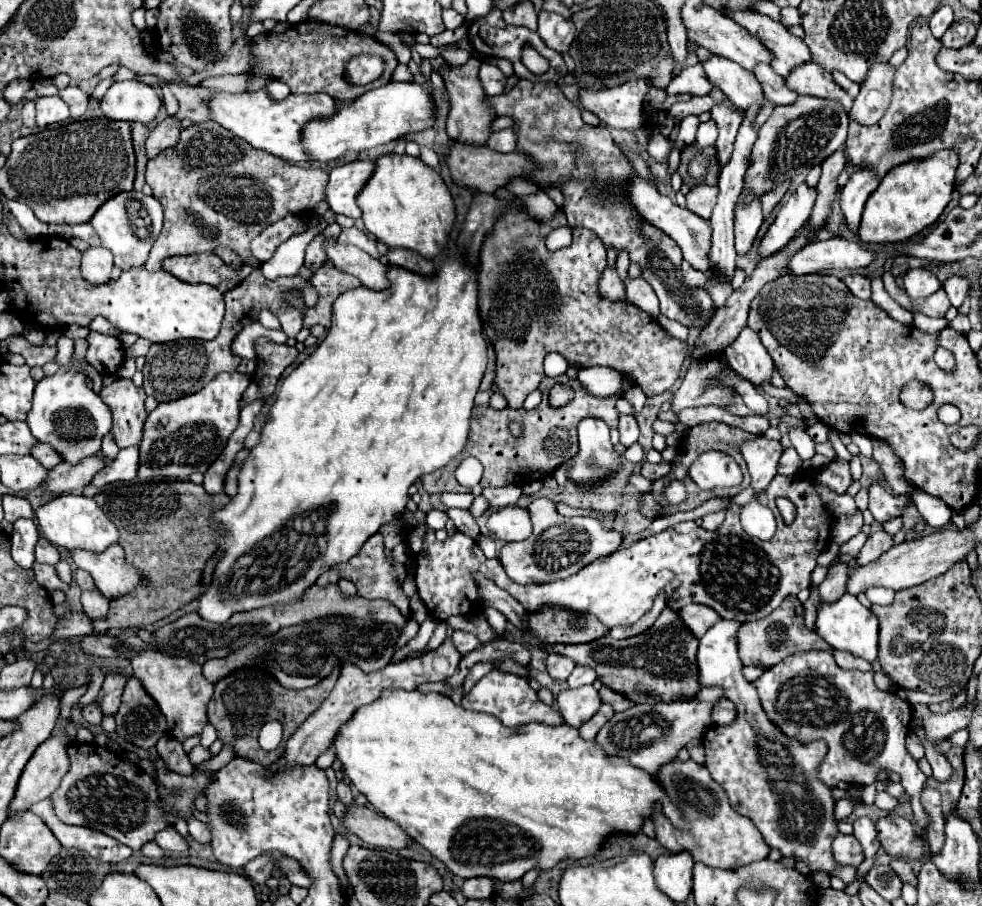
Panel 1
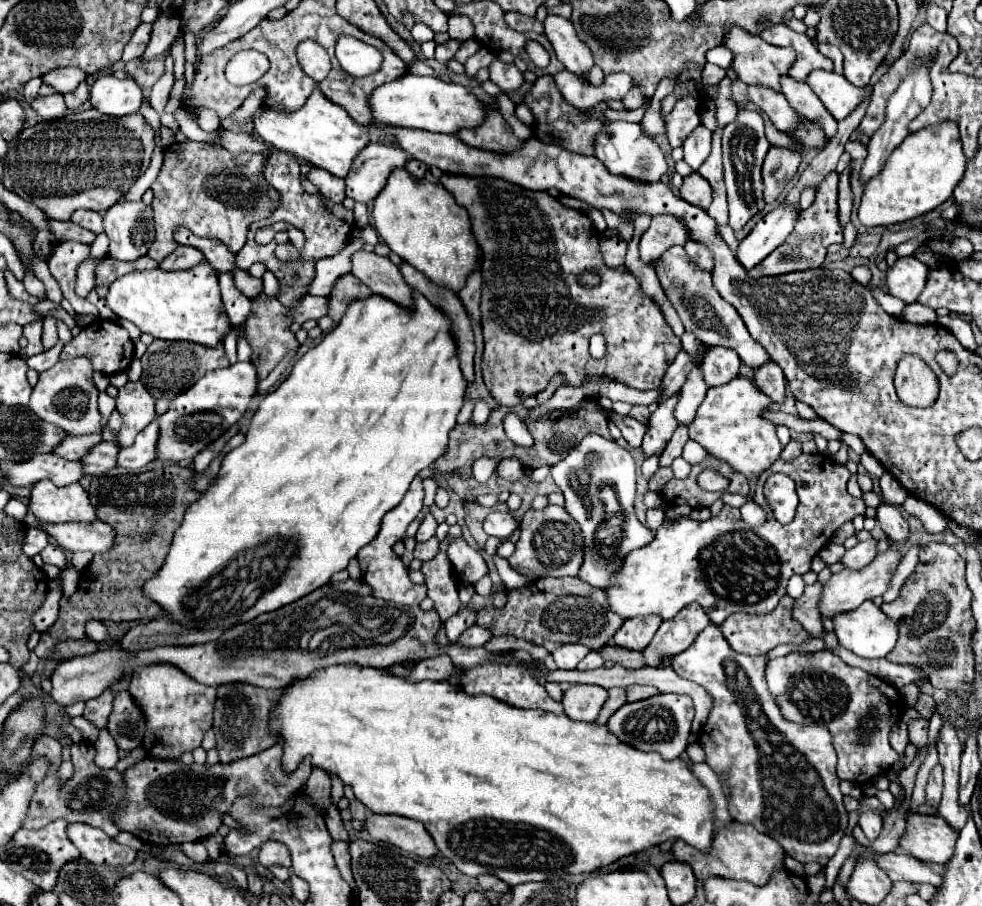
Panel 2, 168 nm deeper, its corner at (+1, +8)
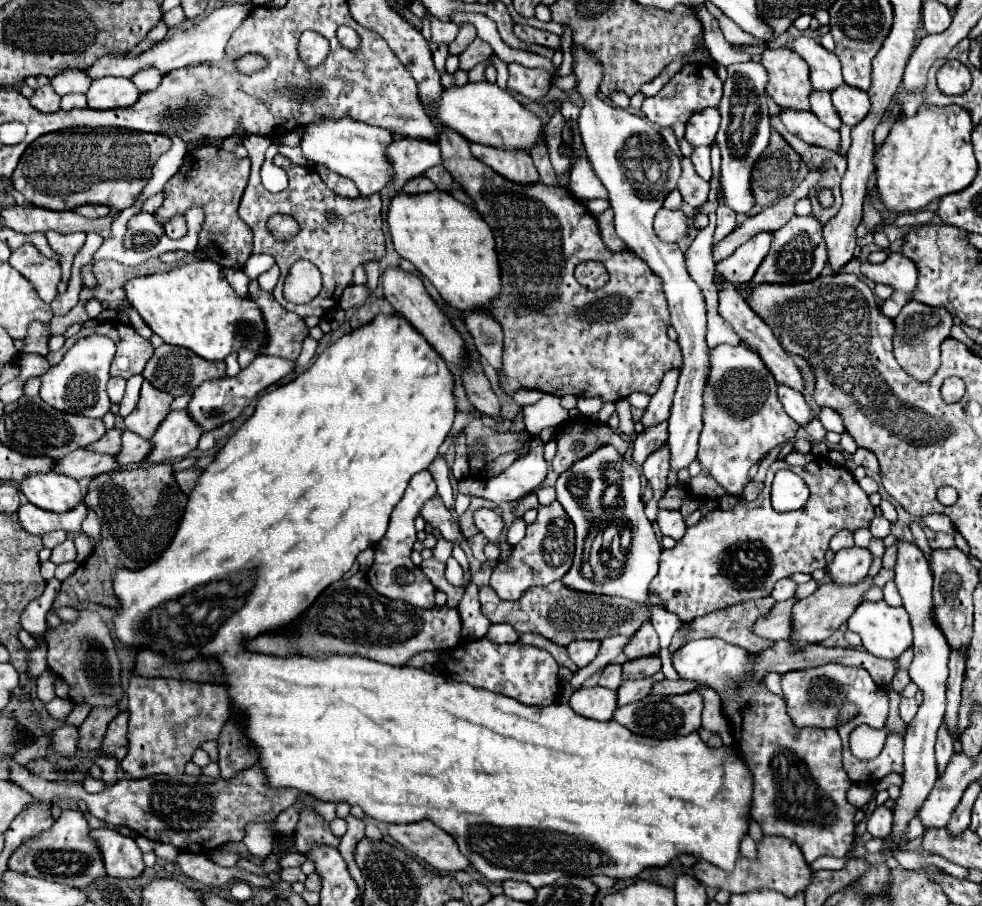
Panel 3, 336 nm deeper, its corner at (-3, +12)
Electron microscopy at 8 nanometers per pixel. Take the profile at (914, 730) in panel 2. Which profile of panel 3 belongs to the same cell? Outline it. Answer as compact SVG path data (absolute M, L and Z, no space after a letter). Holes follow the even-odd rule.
M901 698L899 712L901 712L901 718L903 718L903 722L905 722L905 724L909 724L909 722L915 718L917 708L919 708L919 704L915 702L915 698Z

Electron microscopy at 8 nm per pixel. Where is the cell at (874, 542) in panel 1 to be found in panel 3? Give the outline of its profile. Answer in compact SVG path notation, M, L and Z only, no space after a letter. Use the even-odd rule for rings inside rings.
M845 548L839 550L833 558L833 564L827 566L827 572L837 584L853 584L867 576L873 562L873 554L867 548Z

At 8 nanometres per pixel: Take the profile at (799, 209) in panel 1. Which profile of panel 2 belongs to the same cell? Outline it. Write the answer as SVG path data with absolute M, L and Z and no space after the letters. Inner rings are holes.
M777 206L769 210L755 228L739 242L735 258L745 270L751 270L759 262L763 262L777 246L781 246L789 232L793 232L793 218L797 218L799 208Z

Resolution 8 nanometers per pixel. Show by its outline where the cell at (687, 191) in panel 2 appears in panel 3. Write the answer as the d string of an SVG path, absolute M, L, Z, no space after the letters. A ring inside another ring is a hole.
M683 158L681 164L683 164L683 172L681 172L677 188L679 188L685 204L689 204L691 208L699 208L707 202L711 186L709 186L709 182L701 180L701 176L697 176L689 158Z

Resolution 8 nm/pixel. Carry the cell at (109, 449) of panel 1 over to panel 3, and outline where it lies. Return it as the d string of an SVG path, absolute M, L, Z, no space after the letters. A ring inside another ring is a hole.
M141 374L131 376L131 378L127 380L123 400L121 400L121 406L119 406L119 416L121 416L121 418L128 416L129 412L135 408L137 400L139 400L141 382L143 382L143 376L141 376Z

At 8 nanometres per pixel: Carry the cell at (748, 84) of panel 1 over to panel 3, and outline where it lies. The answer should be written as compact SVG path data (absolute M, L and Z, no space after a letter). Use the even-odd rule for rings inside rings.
M783 108L779 118L785 124L785 128L791 134L799 136L801 140L815 144L815 146L829 148L833 152L839 150L839 132L821 124L821 120L813 116L813 112L785 112Z

